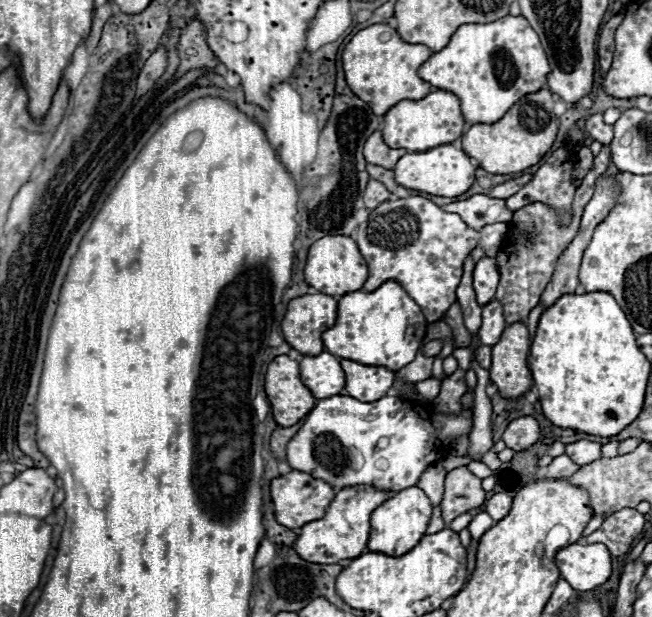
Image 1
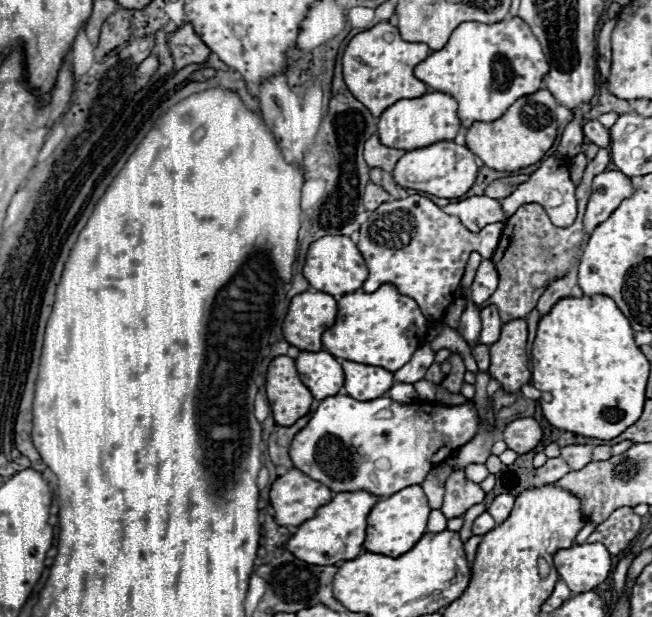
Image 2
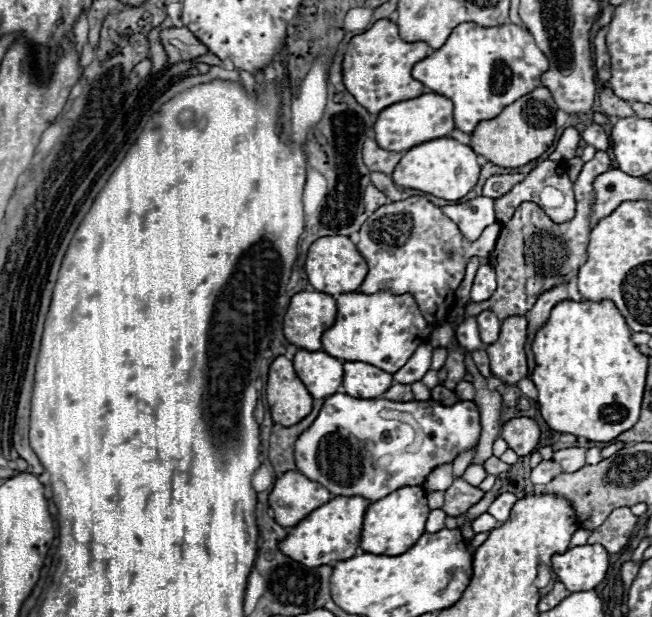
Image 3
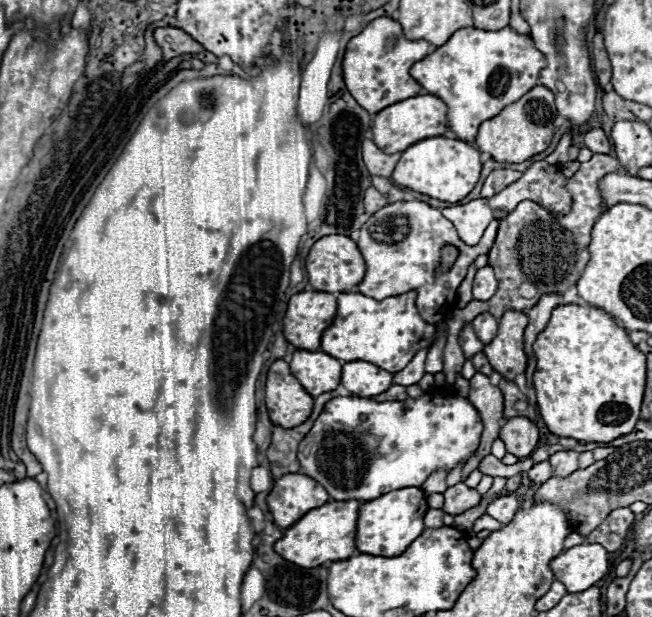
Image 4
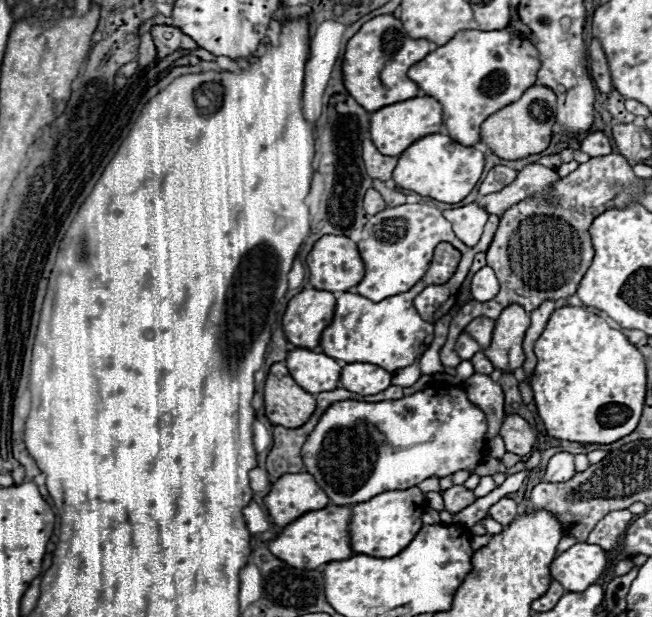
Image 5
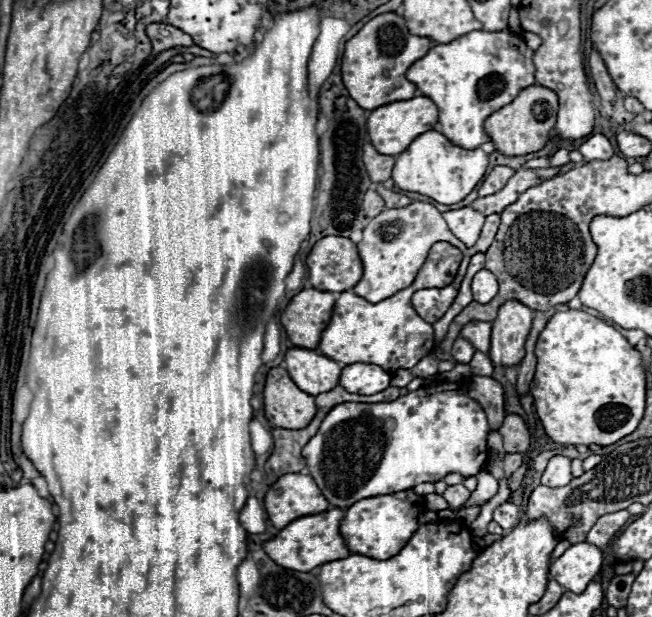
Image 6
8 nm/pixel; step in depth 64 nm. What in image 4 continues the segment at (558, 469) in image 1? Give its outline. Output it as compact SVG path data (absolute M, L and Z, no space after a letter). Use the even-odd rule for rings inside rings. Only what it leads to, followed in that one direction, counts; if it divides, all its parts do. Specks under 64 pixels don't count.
M540 462L540 464L536 464L534 468L528 470L528 478L530 478L532 482L536 482L536 484L546 482L550 476L552 476L552 468L550 468L548 462Z

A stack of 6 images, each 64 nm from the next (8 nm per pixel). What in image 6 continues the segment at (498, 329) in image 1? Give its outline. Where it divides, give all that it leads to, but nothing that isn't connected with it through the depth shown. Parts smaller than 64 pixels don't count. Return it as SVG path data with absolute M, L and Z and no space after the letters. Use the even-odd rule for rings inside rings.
M472 320L460 330L460 336L466 338L476 350L488 354L488 350L490 350L490 328L492 328L490 322Z

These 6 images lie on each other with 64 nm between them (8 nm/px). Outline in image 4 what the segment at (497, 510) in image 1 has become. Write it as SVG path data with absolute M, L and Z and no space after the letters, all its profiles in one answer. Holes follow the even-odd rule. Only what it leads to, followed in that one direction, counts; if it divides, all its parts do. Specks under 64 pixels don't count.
M500 496L488 506L488 514L502 524L508 524L518 510L518 500L514 496Z

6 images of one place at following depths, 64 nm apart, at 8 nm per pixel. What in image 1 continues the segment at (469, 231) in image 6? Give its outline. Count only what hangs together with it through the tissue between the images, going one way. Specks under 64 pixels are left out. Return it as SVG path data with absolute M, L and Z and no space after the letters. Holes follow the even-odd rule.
M476 194L466 200L452 202L444 206L444 210L460 214L460 218L474 230L480 230L486 224L494 224L494 222L510 222L512 218L512 212L506 210L504 200L490 198L486 194Z

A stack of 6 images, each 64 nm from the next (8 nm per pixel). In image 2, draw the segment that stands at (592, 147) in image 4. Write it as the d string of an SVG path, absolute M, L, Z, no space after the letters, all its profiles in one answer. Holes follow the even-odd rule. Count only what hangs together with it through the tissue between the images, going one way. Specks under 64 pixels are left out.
M590 120L588 124L584 124L584 138L588 142L600 146L600 148L608 148L610 146L610 132L598 120Z

